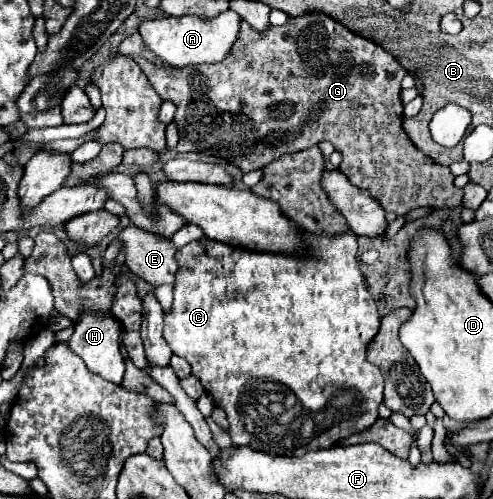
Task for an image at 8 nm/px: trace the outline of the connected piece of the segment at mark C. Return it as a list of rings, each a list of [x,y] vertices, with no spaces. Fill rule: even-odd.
[[[350,231],[346,235],[338,237],[324,237],[324,235],[314,235],[306,233],[304,241],[308,243],[308,255],[304,257],[294,257],[294,255],[276,255],[276,253],[256,253],[256,251],[244,251],[240,247],[230,247],[230,245],[220,245],[212,247],[212,241],[208,239],[208,247],[204,247],[204,239],[192,241],[178,249],[178,259],[180,259],[180,271],[176,273],[176,283],[174,283],[174,301],[170,313],[164,315],[164,339],[172,347],[174,355],[184,357],[192,365],[192,375],[200,379],[202,387],[214,397],[228,421],[230,421],[230,439],[236,447],[248,445],[254,451],[264,451],[270,455],[292,455],[292,457],[302,457],[308,451],[318,451],[318,449],[330,449],[336,447],[338,441],[350,437],[352,433],[360,433],[368,429],[372,423],[378,419],[378,407],[382,403],[382,391],[384,391],[384,379],[382,373],[376,365],[368,363],[366,351],[368,343],[374,339],[374,335],[380,329],[380,315],[376,309],[376,303],[372,301],[372,295],[364,283],[362,271],[358,267],[358,243],[356,235]],[[296,399],[306,411],[296,411]]]

